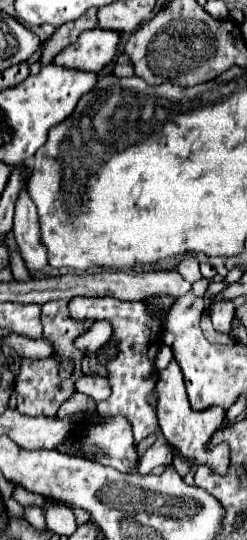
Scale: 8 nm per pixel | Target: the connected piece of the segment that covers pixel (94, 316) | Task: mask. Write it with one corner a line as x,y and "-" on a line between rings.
72,297
68,301
68,313
74,321
108,321
114,329
112,341
116,345
116,355
106,361
108,381
110,381
110,397
98,403
98,413
102,417
122,415
130,421
134,431
134,445
146,439
152,433
158,433
158,411
156,405
150,403
158,383
158,367
156,355
162,345
162,321
150,311
148,301
120,301
114,297

